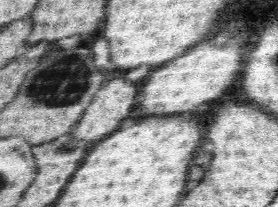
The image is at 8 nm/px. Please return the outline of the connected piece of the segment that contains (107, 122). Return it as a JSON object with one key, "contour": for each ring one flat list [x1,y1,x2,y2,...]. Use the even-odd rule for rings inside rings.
{"contour":[[115,78,111,82,107,82,100,89,99,92,93,97,91,104,87,107,87,110,83,113,83,116,75,123,70,135,77,140,101,140,105,138,107,134,111,134,113,131,117,131,117,126,121,124,123,118,129,116,131,108,133,108,133,102,138,99,139,86,142,82,139,82,137,86,135,84,129,84,125,82,123,78]]}

